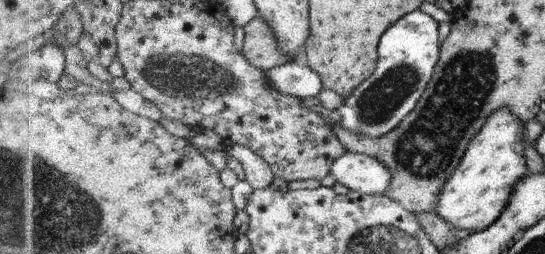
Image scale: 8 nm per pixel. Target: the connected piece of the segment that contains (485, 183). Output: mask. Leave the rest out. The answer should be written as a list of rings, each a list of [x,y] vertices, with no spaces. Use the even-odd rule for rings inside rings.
[[[508,109],[495,111],[468,143],[459,166],[443,184],[434,212],[460,230],[460,234],[483,231],[490,227],[503,214],[514,190],[514,184],[528,174],[522,156],[522,132],[524,126],[520,124],[520,119],[515,113]]]

